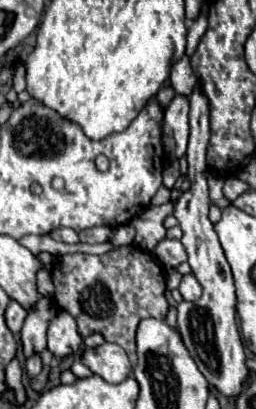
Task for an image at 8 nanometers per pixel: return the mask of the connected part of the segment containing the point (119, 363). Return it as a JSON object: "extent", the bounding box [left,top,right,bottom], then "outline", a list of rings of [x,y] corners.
{"extent":[80,342,132,384],"outline":[[[104,342],[96,348],[84,348],[80,362],[88,366],[94,374],[102,376],[106,382],[112,382],[112,384],[118,384],[124,378],[128,378],[132,368],[124,350],[110,342]]]}

